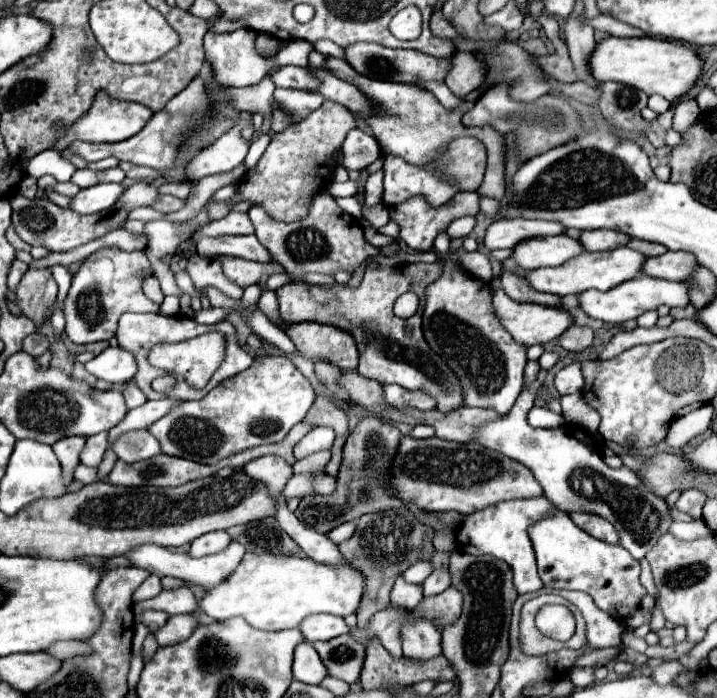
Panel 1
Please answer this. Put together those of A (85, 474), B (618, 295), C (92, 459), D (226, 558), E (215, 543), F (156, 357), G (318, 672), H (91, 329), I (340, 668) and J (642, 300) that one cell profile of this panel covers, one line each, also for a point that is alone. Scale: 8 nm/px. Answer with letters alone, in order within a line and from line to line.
A
B J
C
D
E
F
G
H
I

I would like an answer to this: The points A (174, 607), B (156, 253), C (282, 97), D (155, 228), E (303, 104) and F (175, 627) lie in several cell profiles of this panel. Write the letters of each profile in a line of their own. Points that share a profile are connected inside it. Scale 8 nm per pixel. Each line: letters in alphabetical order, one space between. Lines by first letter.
A
B D
C E
F

